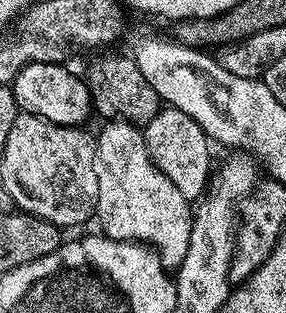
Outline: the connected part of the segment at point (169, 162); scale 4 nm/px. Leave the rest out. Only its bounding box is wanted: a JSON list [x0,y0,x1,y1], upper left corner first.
[143,106,213,201]

